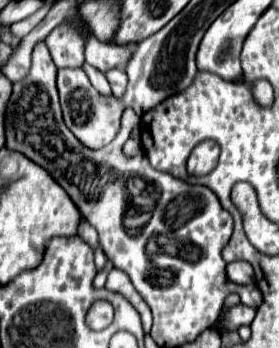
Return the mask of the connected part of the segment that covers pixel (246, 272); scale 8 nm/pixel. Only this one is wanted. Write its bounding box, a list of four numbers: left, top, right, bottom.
[227,262,254,284]

